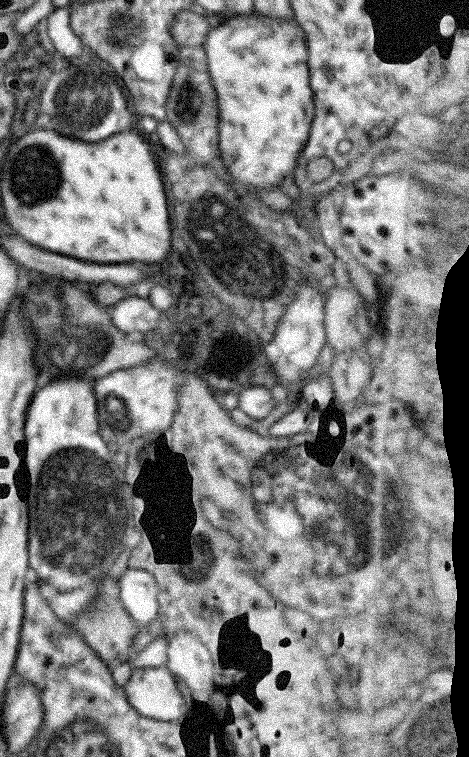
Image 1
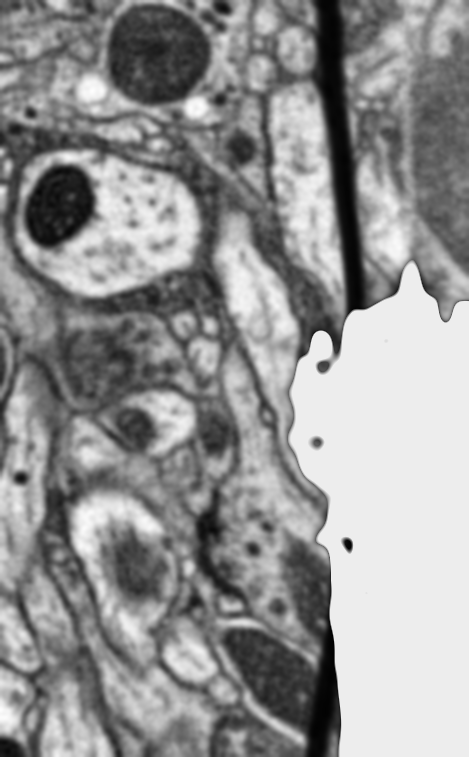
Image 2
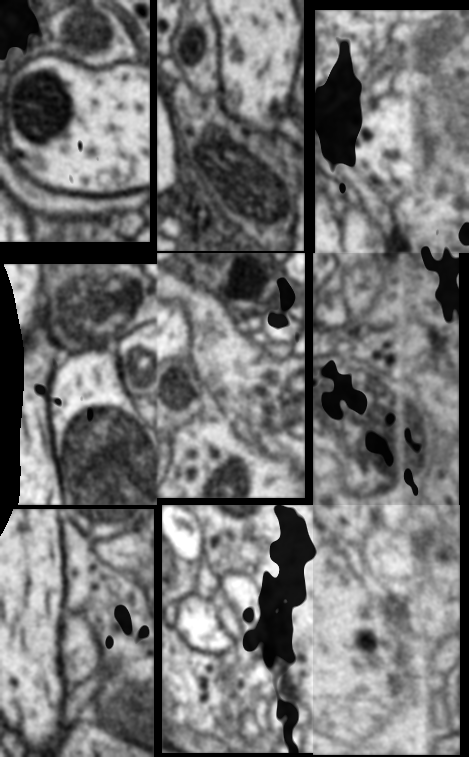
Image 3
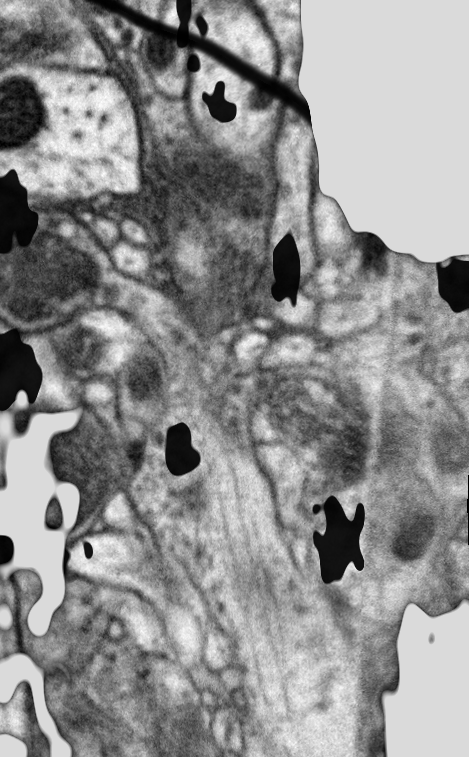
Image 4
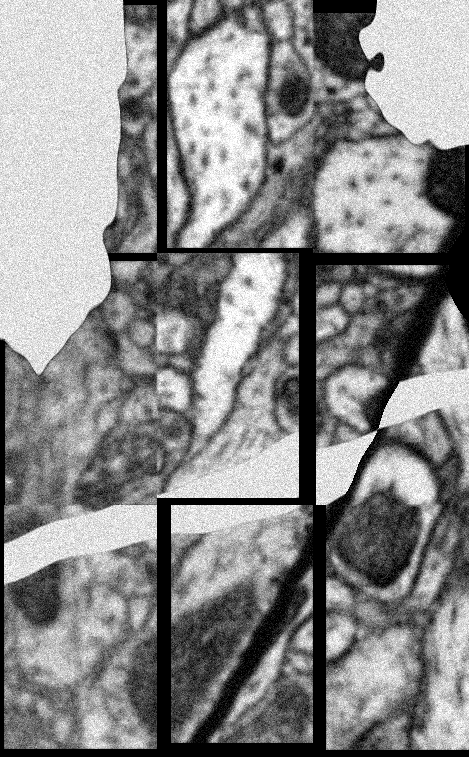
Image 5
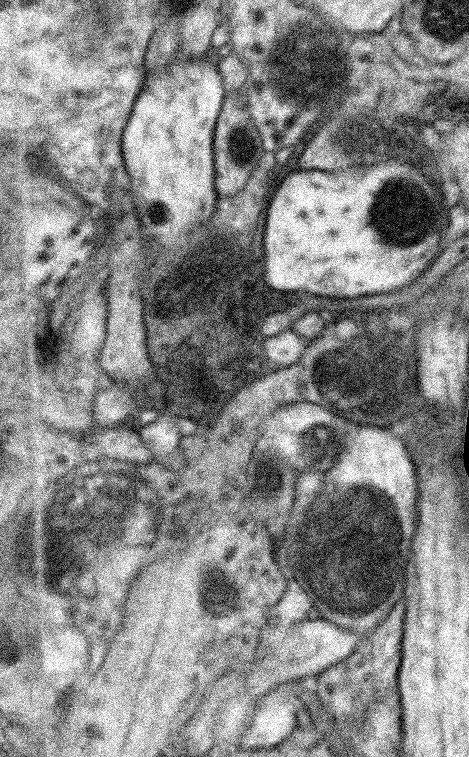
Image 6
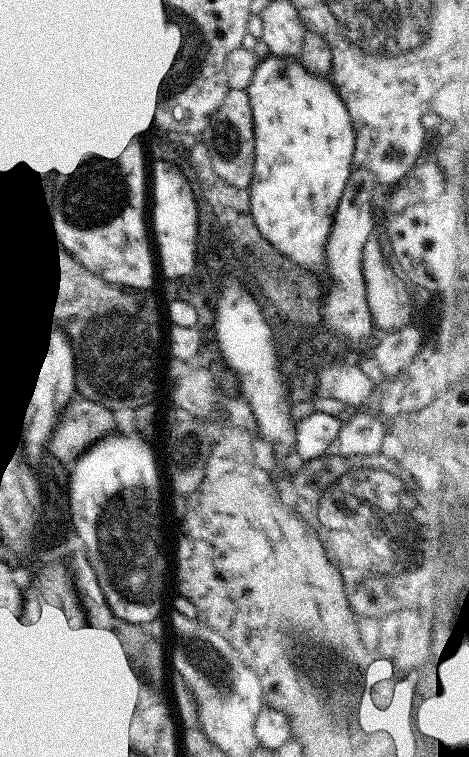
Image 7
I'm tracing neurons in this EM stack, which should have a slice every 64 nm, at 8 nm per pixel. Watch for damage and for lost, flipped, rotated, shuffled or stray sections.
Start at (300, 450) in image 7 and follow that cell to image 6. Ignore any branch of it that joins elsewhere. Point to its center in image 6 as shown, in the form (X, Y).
(161, 438)

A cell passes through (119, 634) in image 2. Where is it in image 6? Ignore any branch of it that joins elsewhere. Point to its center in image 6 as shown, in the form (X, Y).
(351, 547)

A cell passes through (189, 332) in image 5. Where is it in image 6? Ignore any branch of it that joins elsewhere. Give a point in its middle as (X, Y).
(110, 406)

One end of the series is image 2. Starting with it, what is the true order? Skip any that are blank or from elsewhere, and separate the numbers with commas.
2, 5, 7, 4, 6, 3, 1

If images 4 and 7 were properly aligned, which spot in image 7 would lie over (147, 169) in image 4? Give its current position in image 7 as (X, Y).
(203, 252)

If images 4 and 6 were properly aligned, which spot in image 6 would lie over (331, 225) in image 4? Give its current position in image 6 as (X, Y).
(87, 324)

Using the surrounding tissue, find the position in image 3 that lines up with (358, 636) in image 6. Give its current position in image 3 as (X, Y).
(102, 547)

